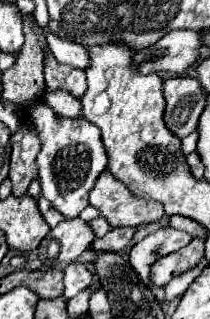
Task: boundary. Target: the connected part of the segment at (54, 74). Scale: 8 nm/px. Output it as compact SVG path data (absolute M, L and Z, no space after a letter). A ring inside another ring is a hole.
M47 49L45 51L45 85L47 85L47 89L45 89L47 93L65 89L75 99L81 99L87 89L86 74L83 69L59 63L53 57L53 53Z

